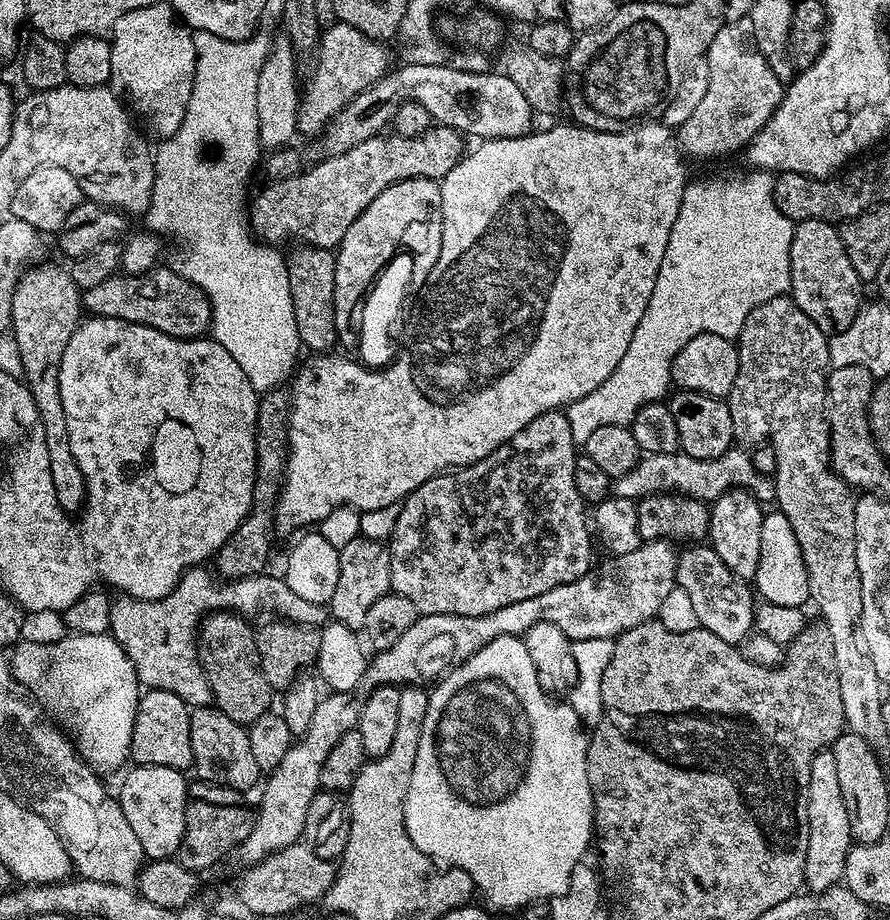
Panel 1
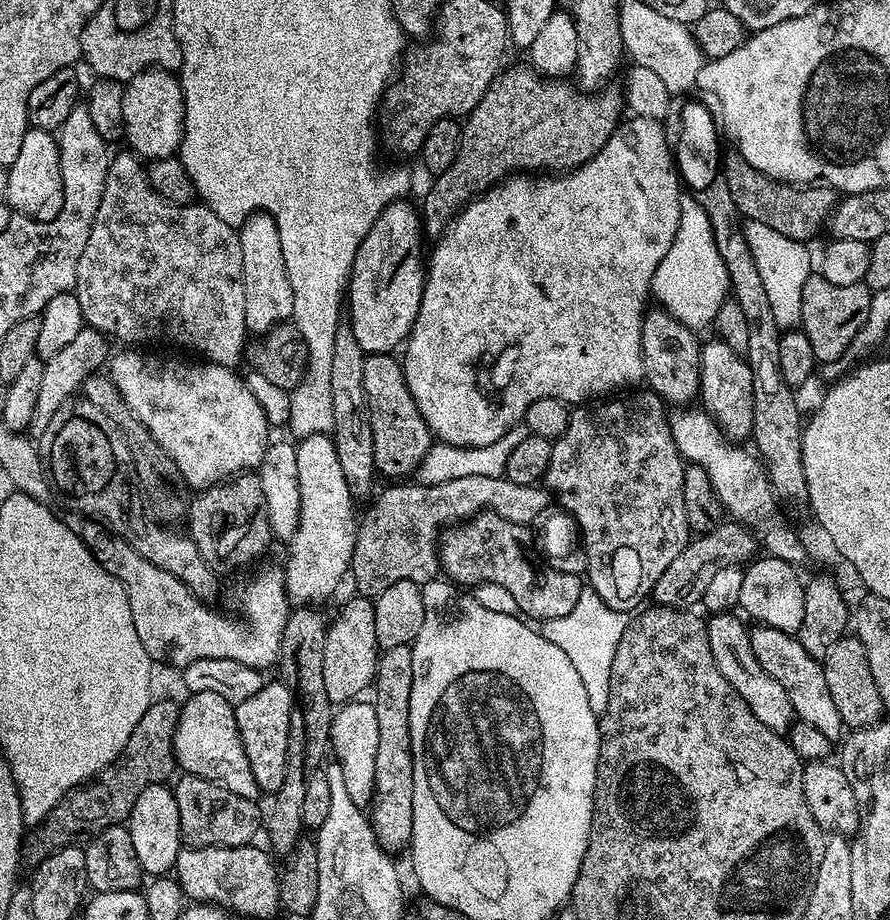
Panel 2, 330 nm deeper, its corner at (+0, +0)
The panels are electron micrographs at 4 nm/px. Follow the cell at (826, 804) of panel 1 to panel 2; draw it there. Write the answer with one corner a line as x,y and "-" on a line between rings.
721,612
713,613
706,622
707,637
710,643
710,652
718,665
722,676
730,682
742,700
750,706
758,722
762,722
767,729
785,733
793,723
795,712
792,699
784,686
779,685
770,674
762,670
757,658
754,656
751,631
737,613

